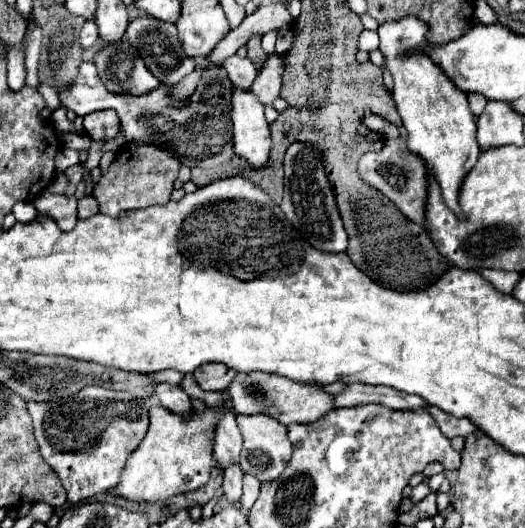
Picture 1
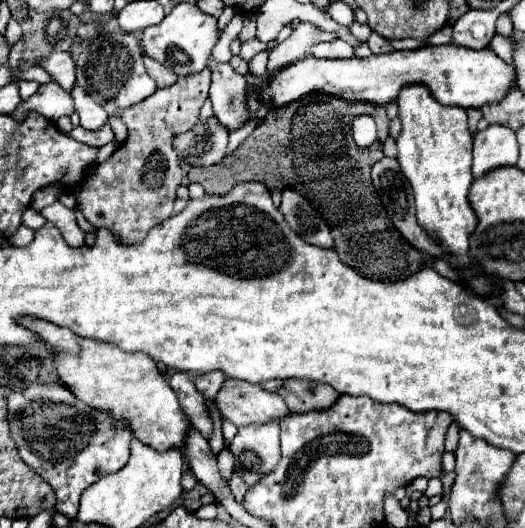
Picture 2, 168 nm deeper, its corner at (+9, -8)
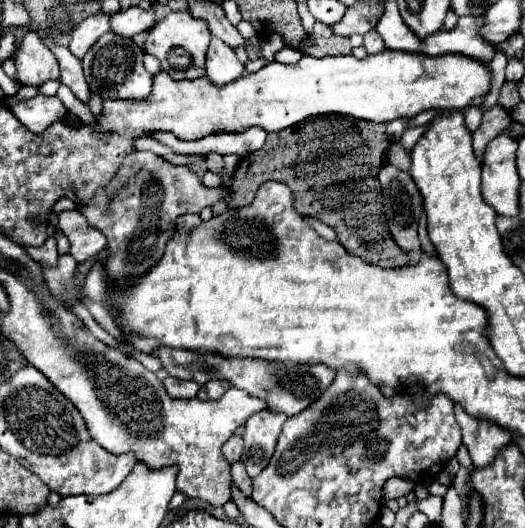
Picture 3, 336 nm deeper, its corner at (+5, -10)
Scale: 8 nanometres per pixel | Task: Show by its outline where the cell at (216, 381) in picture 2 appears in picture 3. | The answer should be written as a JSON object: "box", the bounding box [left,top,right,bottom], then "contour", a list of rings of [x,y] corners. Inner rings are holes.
{"box":[205,381,231,399],"contour":[[[209,381],[209,383],[205,385],[209,399],[219,399],[229,387],[231,387],[229,381]]]}

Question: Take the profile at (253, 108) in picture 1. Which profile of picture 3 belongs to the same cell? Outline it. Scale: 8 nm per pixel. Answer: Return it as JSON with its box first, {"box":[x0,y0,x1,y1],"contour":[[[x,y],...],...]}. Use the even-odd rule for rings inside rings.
{"box":[207,37,245,85],"contour":[[[211,37],[209,51],[207,51],[207,77],[215,85],[225,85],[229,81],[243,77],[243,73],[245,73],[245,67],[237,59],[235,51],[221,39]]]}

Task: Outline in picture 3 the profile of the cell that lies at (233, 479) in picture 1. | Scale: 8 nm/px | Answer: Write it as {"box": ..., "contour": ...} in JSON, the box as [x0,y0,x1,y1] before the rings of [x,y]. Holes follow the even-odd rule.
{"box":[223,435,243,463],"contour":[[[233,435],[225,445],[223,445],[223,455],[229,463],[235,463],[239,461],[241,457],[241,451],[243,451],[243,439],[239,435]]]}

